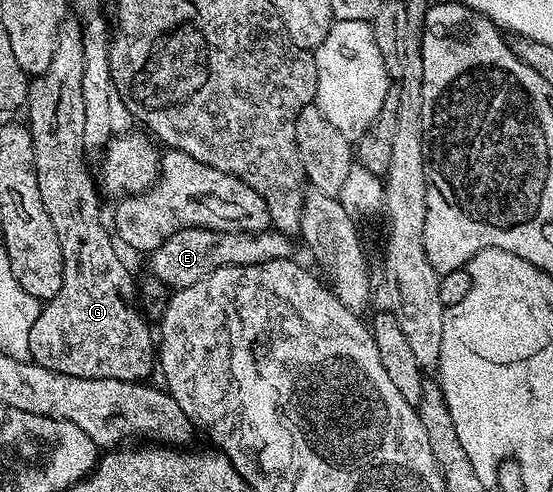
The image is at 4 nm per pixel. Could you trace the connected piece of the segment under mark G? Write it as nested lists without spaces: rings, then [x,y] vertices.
[[[67,18],[66,22],[58,28],[58,44],[52,53],[52,61],[48,65],[48,69],[40,77],[35,78],[30,83],[30,91],[26,95],[25,114],[30,114],[30,123],[28,122],[28,130],[32,137],[32,145],[34,146],[34,164],[36,165],[36,173],[38,174],[38,184],[40,185],[40,201],[44,201],[44,209],[48,213],[52,221],[52,229],[56,229],[56,237],[60,241],[60,253],[62,254],[62,264],[64,265],[64,273],[62,274],[62,284],[60,285],[60,293],[56,293],[56,297],[52,297],[43,306],[40,317],[36,317],[36,321],[32,325],[32,333],[28,333],[28,349],[30,350],[29,358],[33,362],[40,364],[44,369],[52,369],[56,373],[64,373],[68,377],[82,377],[84,379],[115,379],[116,381],[139,381],[149,380],[150,374],[156,371],[156,335],[150,332],[150,327],[146,324],[147,316],[144,314],[143,308],[139,306],[140,291],[134,287],[134,279],[130,276],[130,271],[126,268],[124,260],[118,256],[118,251],[114,248],[115,240],[112,238],[111,232],[102,224],[102,211],[98,208],[98,191],[94,188],[94,179],[86,172],[86,159],[82,138],[84,137],[84,93],[82,92],[82,78],[84,77],[84,45],[82,44],[82,25],[77,18]]]

